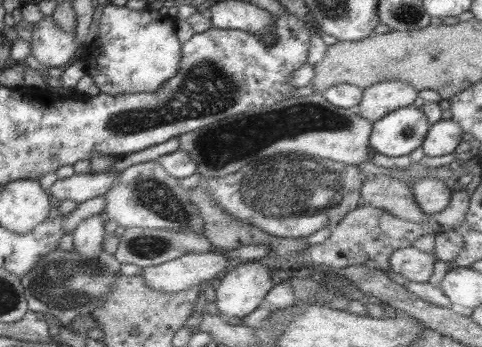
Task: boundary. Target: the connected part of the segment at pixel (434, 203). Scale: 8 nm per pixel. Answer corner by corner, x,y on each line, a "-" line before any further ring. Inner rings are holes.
420,176
420,180
413,185
412,189
417,206
427,215
441,213
447,209
453,197
452,189
444,181
429,177

